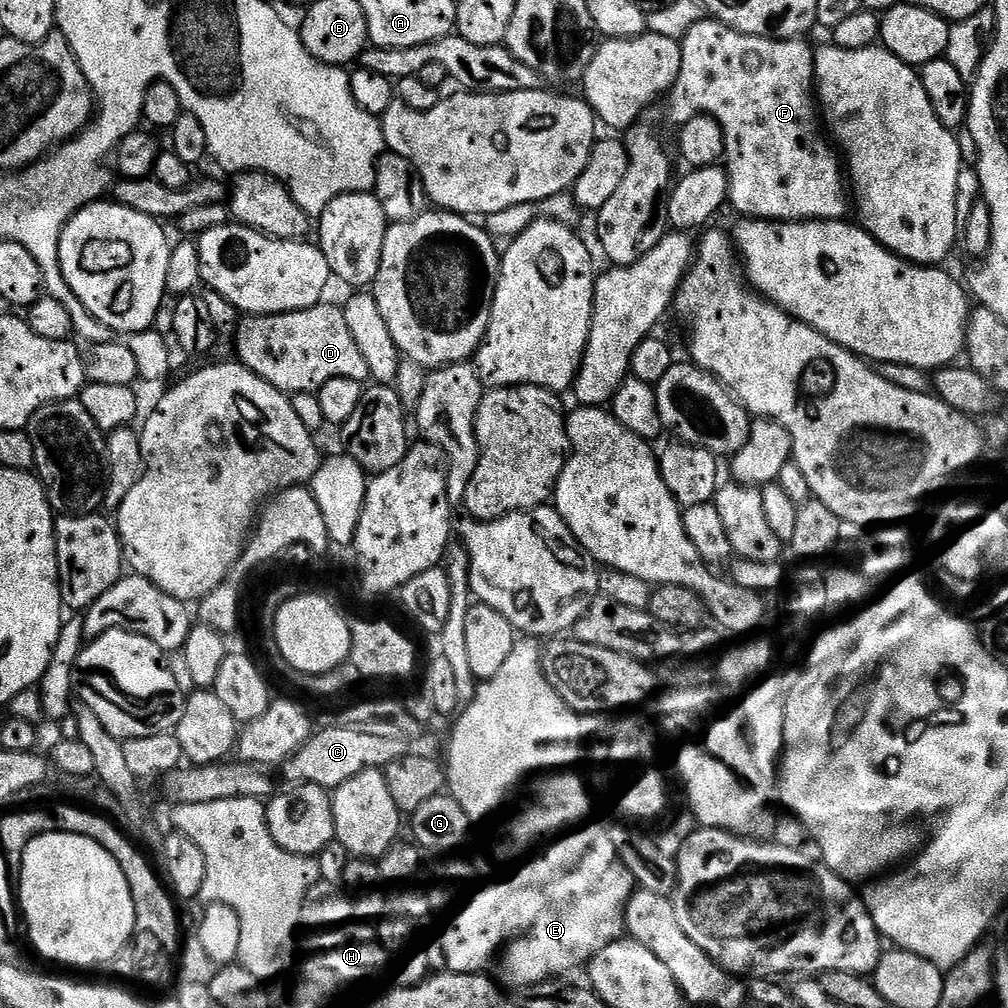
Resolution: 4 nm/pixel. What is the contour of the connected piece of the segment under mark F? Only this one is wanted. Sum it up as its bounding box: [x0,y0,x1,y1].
[666,18,846,220]

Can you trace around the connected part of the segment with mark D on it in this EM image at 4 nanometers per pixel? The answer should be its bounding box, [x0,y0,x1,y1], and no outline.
[234,302,368,394]

